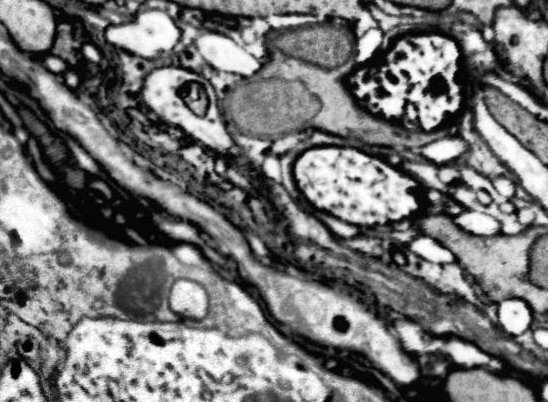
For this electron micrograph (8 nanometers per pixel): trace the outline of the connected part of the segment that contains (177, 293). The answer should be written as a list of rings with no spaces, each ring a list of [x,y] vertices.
[[[177,280],[169,294],[171,310],[189,320],[201,320],[207,316],[207,292],[193,280]]]

